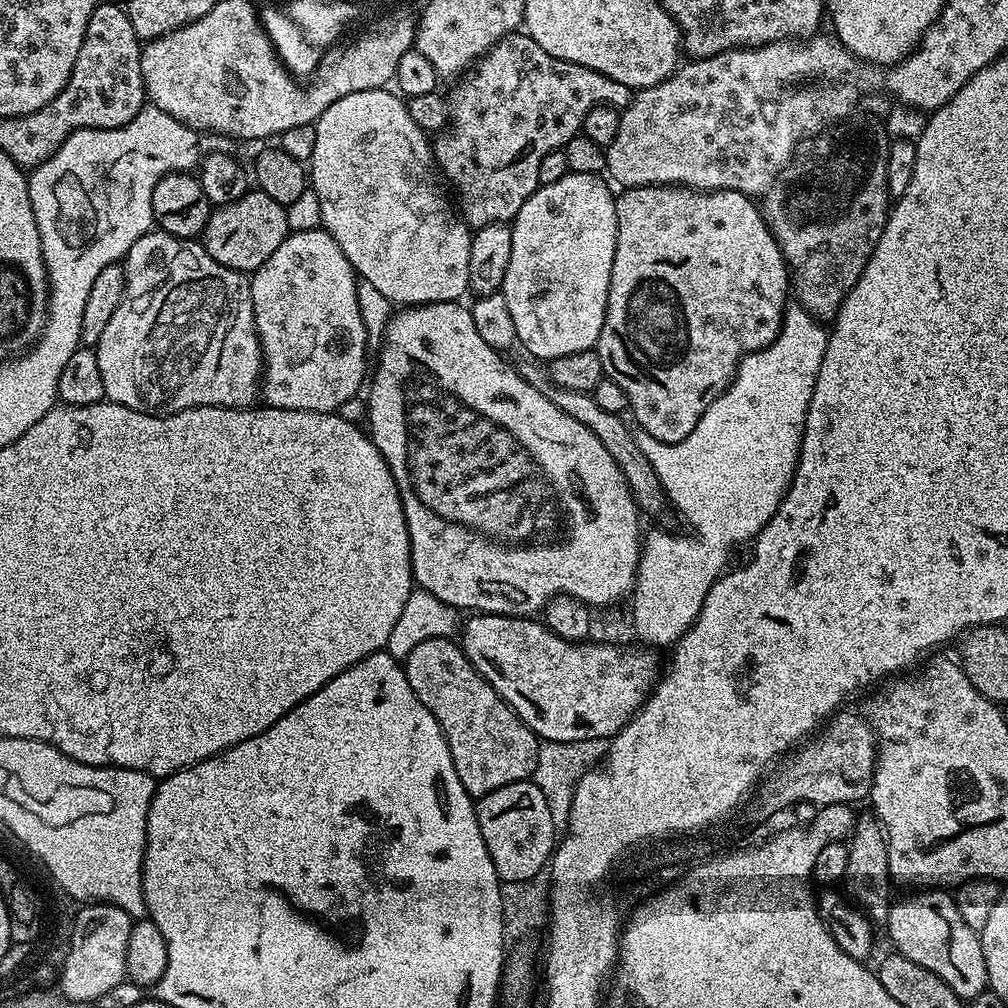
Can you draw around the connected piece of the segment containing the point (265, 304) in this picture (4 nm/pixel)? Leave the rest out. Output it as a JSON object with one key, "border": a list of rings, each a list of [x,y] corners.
{"border":[[[317,226],[301,232],[289,231],[287,238],[282,242],[282,246],[278,246],[278,250],[274,250],[274,254],[270,254],[270,258],[266,258],[266,262],[262,262],[262,266],[257,268],[255,272],[251,273],[250,283],[252,285],[252,305],[254,306],[254,322],[256,323],[256,337],[260,339],[260,348],[264,352],[264,363],[262,365],[262,400],[265,405],[274,408],[285,408],[286,410],[306,410],[307,412],[336,412],[356,391],[360,388],[360,383],[365,383],[366,372],[364,376],[364,347],[368,344],[368,332],[370,332],[369,325],[364,323],[362,318],[362,310],[358,306],[358,294],[356,293],[356,285],[358,277],[355,268],[346,258],[346,254],[342,252],[342,246],[338,246],[338,242],[334,242],[334,238],[329,232],[324,231],[323,227]]]}

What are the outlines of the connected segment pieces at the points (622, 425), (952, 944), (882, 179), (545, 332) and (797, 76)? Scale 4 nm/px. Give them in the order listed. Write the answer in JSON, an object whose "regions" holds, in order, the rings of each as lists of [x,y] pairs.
{"regions":[[[[536,362],[528,363],[532,364],[519,365],[518,371],[521,378],[530,382],[530,386],[534,386],[534,390],[538,390],[538,394],[542,394],[547,400],[554,402],[554,406],[558,406],[558,410],[562,410],[566,414],[570,414],[570,418],[582,422],[582,426],[589,428],[598,438],[598,442],[602,442],[602,446],[606,446],[606,450],[610,450],[610,456],[614,458],[614,462],[618,462],[641,513],[660,512],[666,508],[664,489],[660,487],[658,478],[654,474],[654,466],[650,466],[646,454],[642,454],[642,450],[638,450],[629,421],[619,412],[602,410],[602,406],[598,406],[595,395],[578,390],[566,390],[562,386],[558,386],[548,377],[547,367]]],[[[920,890],[917,896],[897,899],[888,910],[886,927],[896,947],[893,949],[899,955],[938,974],[938,978],[942,978],[942,982],[946,982],[946,986],[950,986],[961,1000],[970,1002],[988,988],[986,958],[982,954],[979,935],[962,922],[956,901],[947,891]]],[[[852,124],[844,132],[844,160],[835,160],[828,153],[828,148],[820,144],[816,148],[816,157],[812,164],[820,168],[812,176],[812,168],[804,164],[800,168],[800,176],[792,180],[796,188],[783,192],[780,186],[773,187],[767,193],[768,201],[762,204],[762,215],[772,230],[772,235],[780,244],[780,249],[790,269],[790,284],[799,307],[804,308],[811,316],[821,322],[835,321],[838,310],[850,294],[850,290],[858,282],[874,246],[878,246],[878,238],[882,238],[884,227],[890,211],[888,194],[888,145],[890,137],[885,125]]],[[[568,172],[562,178],[558,178],[558,182],[541,184],[533,196],[526,198],[522,210],[518,210],[515,220],[511,221],[510,262],[506,266],[502,291],[506,298],[506,310],[510,310],[510,318],[514,318],[514,330],[519,347],[524,347],[532,355],[529,357],[535,358],[537,361],[547,362],[554,358],[562,358],[566,354],[578,354],[582,350],[593,350],[600,337],[602,322],[606,318],[610,274],[614,266],[614,250],[616,249],[616,196],[608,189],[607,183],[609,184],[609,181],[603,175]]],[[[813,34],[807,38],[775,40],[769,44],[732,48],[722,54],[702,56],[688,62],[692,64],[686,65],[687,63],[685,63],[683,66],[677,67],[676,71],[662,82],[658,82],[649,88],[639,89],[633,95],[632,101],[620,112],[618,134],[614,134],[614,142],[610,142],[606,146],[608,154],[607,175],[613,181],[616,179],[624,188],[645,188],[651,184],[670,184],[681,188],[691,188],[697,192],[734,190],[735,192],[745,192],[747,196],[753,198],[759,197],[759,192],[761,194],[767,193],[777,183],[776,175],[791,162],[792,155],[796,152],[796,143],[799,140],[804,140],[807,136],[822,131],[827,124],[832,124],[835,120],[840,120],[855,110],[856,103],[860,100],[860,80],[868,80],[868,84],[872,88],[878,87],[884,80],[883,74],[880,73],[883,71],[877,70],[865,61],[858,59],[841,40],[836,39],[835,35],[820,35]]]]}

